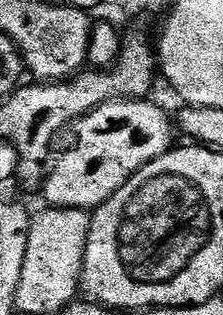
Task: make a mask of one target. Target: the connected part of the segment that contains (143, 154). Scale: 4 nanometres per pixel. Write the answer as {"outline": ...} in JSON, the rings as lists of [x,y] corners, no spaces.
{"outline":[[[117,99],[103,103],[74,124],[79,140],[52,165],[41,183],[50,206],[90,212],[113,197],[149,161],[172,150],[172,116],[170,119],[157,104],[147,102],[151,101]]]}

